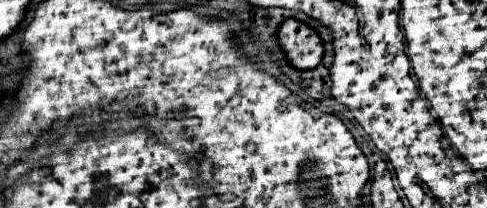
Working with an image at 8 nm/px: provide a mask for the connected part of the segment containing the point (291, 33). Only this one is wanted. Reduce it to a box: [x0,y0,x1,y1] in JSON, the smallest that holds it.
[278,19,324,69]

